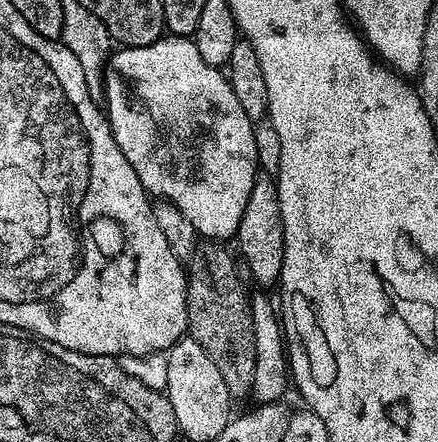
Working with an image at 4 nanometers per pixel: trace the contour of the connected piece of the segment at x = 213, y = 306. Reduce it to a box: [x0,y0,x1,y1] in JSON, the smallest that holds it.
[185,242,256,400]

